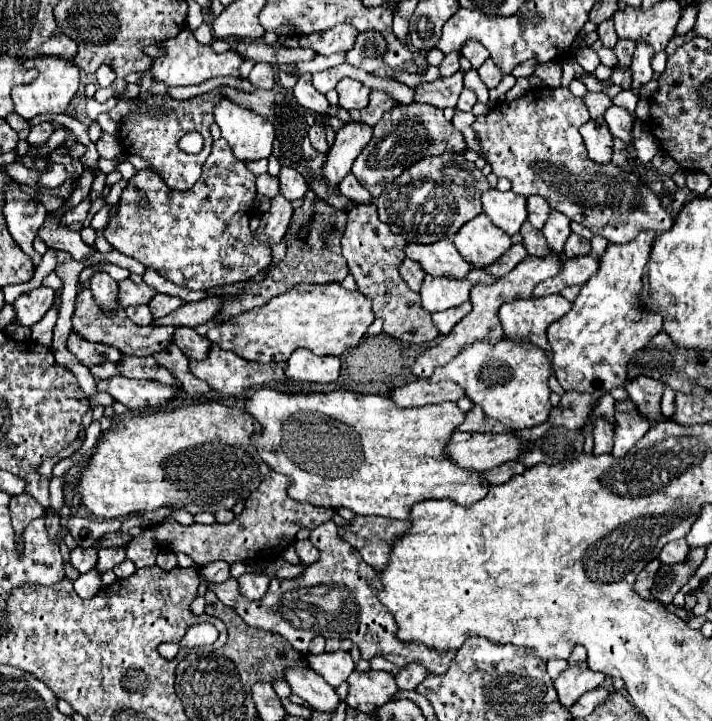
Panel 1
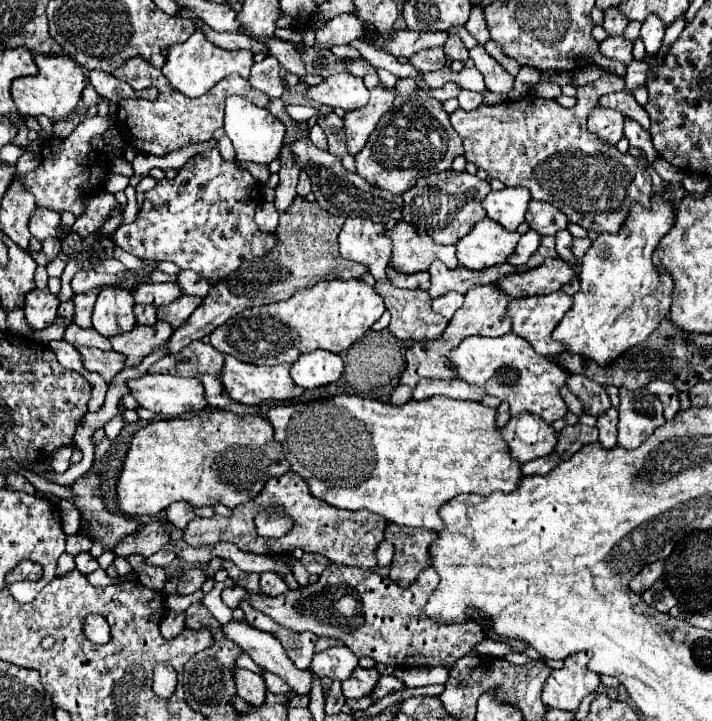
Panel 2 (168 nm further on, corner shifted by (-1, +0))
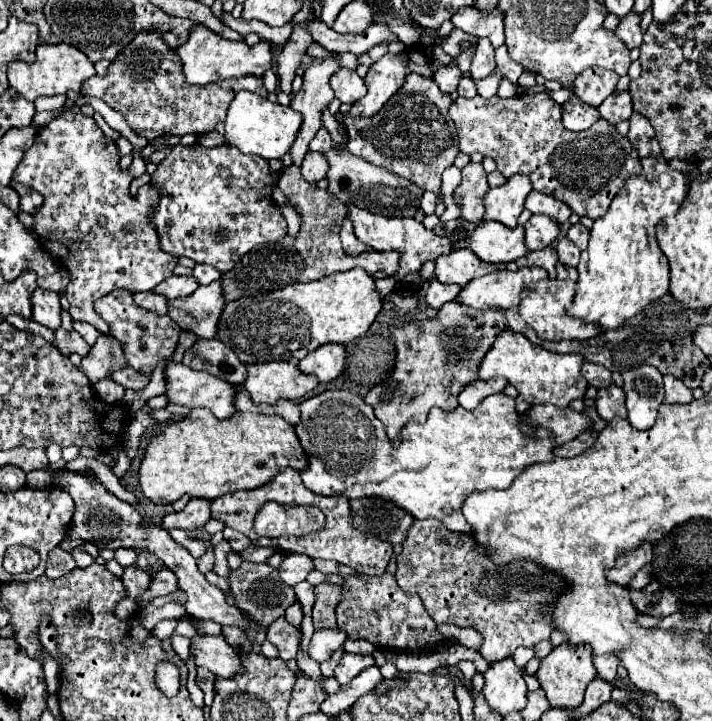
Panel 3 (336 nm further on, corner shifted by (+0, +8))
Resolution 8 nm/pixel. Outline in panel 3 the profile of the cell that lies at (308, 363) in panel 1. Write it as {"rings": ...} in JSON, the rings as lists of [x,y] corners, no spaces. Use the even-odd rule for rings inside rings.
{"rings":[[[338,343],[322,345],[300,361],[302,373],[316,373],[320,381],[332,381],[346,369],[346,349]]]}

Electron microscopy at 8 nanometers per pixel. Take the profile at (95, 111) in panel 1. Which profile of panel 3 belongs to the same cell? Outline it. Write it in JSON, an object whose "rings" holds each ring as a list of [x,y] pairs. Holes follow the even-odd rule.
{"rings":[[[64,111],[60,117],[44,125],[36,135],[32,149],[24,153],[20,165],[16,167],[14,179],[22,185],[30,185],[44,197],[42,207],[38,207],[32,215],[32,231],[38,235],[44,249],[70,271],[66,299],[70,301],[70,315],[74,321],[86,321],[94,325],[102,335],[110,335],[110,327],[94,311],[94,301],[112,293],[114,289],[128,289],[132,293],[150,291],[158,283],[168,279],[178,265],[178,257],[160,249],[156,225],[152,223],[154,209],[160,201],[160,189],[156,189],[154,185],[142,185],[138,189],[138,195],[130,197],[128,189],[134,177],[130,175],[130,171],[120,169],[120,155],[115,141],[104,136],[92,117]]]}

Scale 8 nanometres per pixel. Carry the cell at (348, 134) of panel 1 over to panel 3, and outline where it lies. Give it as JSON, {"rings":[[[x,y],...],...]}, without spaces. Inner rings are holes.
{"rings":[[[420,45],[406,47],[406,49],[404,49],[402,53],[398,53],[398,55],[386,53],[382,59],[378,59],[376,63],[372,63],[368,75],[364,77],[366,87],[368,87],[368,93],[366,93],[360,101],[356,101],[356,103],[352,105],[350,113],[356,115],[356,117],[360,117],[360,115],[364,115],[364,117],[372,117],[372,115],[376,115],[376,113],[384,107],[384,103],[386,103],[386,101],[388,101],[388,99],[390,99],[390,97],[404,85],[406,75],[410,75],[410,73],[418,73],[418,75],[422,75],[422,77],[426,77],[426,79],[432,79],[434,71],[430,69],[430,63],[432,63],[432,55],[430,55],[424,47],[420,47]]]}

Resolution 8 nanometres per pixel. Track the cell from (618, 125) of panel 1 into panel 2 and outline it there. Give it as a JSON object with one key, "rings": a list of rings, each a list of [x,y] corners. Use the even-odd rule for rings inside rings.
{"rings":[[[625,119],[625,127],[623,127],[623,133],[625,133],[625,137],[629,139],[629,143],[633,145],[633,147],[639,147],[639,149],[643,149],[645,151],[645,155],[647,155],[647,161],[651,163],[653,159],[657,159],[659,155],[657,155],[657,151],[655,151],[655,147],[653,147],[653,143],[651,143],[651,135],[649,133],[645,133],[645,129],[637,123],[637,121],[633,121],[633,119]]]}

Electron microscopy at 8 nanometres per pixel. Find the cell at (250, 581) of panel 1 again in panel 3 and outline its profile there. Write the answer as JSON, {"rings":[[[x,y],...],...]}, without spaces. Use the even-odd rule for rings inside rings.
{"rings":[[[290,553],[284,557],[278,573],[280,573],[280,579],[288,585],[296,585],[300,581],[306,579],[306,575],[314,569],[314,561],[308,557],[308,555],[296,555],[296,553]]]}

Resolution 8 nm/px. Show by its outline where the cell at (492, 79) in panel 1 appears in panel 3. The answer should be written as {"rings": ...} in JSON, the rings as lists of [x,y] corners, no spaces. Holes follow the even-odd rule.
{"rings":[[[480,39],[480,41],[478,41],[476,55],[474,55],[474,59],[472,59],[470,75],[472,75],[472,79],[484,79],[484,77],[488,77],[494,69],[496,69],[496,63],[494,63],[494,47],[488,45],[488,41]]]}

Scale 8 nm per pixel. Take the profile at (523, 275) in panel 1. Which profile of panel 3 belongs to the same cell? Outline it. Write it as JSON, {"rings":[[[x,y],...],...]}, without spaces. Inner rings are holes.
{"rings":[[[450,301],[438,309],[434,319],[406,321],[392,331],[396,365],[392,377],[368,391],[364,401],[374,407],[374,415],[384,423],[392,445],[400,445],[400,431],[408,421],[424,423],[432,407],[452,411],[458,393],[478,379],[478,367],[490,351],[498,333],[508,329],[504,311],[472,309]]]}

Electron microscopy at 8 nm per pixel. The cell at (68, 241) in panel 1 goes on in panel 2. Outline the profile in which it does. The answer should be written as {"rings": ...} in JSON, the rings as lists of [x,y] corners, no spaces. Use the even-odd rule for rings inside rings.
{"rings":[[[37,207],[37,213],[33,213],[33,221],[29,221],[29,229],[31,235],[39,241],[45,241],[47,237],[65,237],[65,233],[61,231],[61,215],[45,207]]]}

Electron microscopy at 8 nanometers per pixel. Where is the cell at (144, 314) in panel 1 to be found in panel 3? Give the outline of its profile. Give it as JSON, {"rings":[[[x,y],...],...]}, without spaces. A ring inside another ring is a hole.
{"rings":[[[154,291],[134,293],[134,301],[136,301],[136,305],[140,305],[140,307],[144,307],[148,311],[160,313],[160,315],[166,315],[166,311],[168,311],[168,299],[164,295],[154,293]]]}

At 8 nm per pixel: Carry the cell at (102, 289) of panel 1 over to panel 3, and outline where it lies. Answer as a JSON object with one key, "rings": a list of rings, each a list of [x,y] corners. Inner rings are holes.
{"rings":[[[116,289],[116,293],[108,293],[100,297],[94,307],[96,307],[96,313],[104,321],[108,321],[110,333],[112,337],[116,337],[116,341],[120,341],[124,349],[124,357],[132,369],[144,375],[152,375],[156,365],[174,353],[178,345],[178,335],[180,335],[178,323],[172,321],[168,315],[156,315],[152,311],[138,307],[132,299],[132,293],[128,293],[128,289]]]}

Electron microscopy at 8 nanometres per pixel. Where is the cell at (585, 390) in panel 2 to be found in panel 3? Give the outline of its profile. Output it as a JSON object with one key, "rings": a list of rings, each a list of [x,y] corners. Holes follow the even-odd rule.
{"rings":[[[586,361],[586,363],[582,365],[582,375],[584,375],[586,381],[588,381],[590,385],[594,385],[596,389],[612,383],[610,371],[608,371],[606,367],[602,367],[602,365],[596,365],[596,363],[588,363],[588,361]]]}

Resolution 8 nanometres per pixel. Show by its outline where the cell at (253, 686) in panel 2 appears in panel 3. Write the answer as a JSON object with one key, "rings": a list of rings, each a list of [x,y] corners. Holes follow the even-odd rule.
{"rings":[[[196,635],[190,639],[190,651],[198,667],[206,667],[218,677],[232,677],[240,671],[240,655],[222,635]]]}

